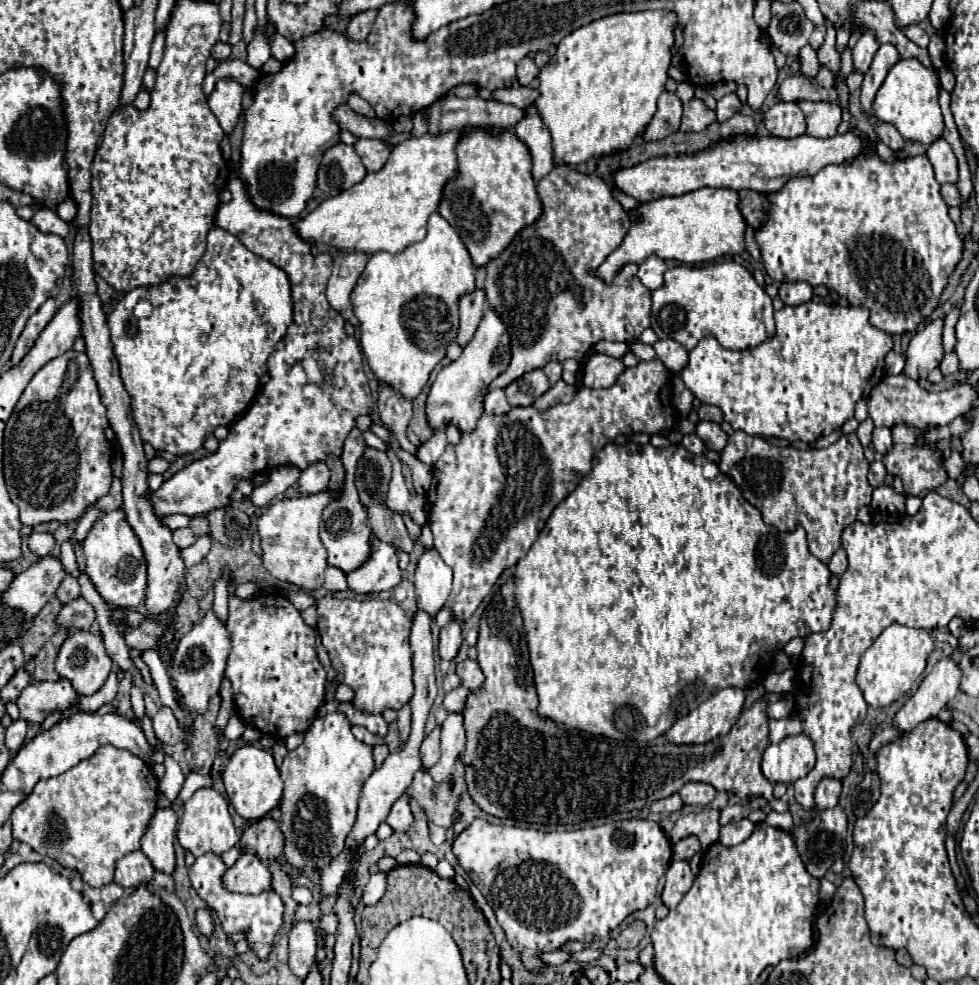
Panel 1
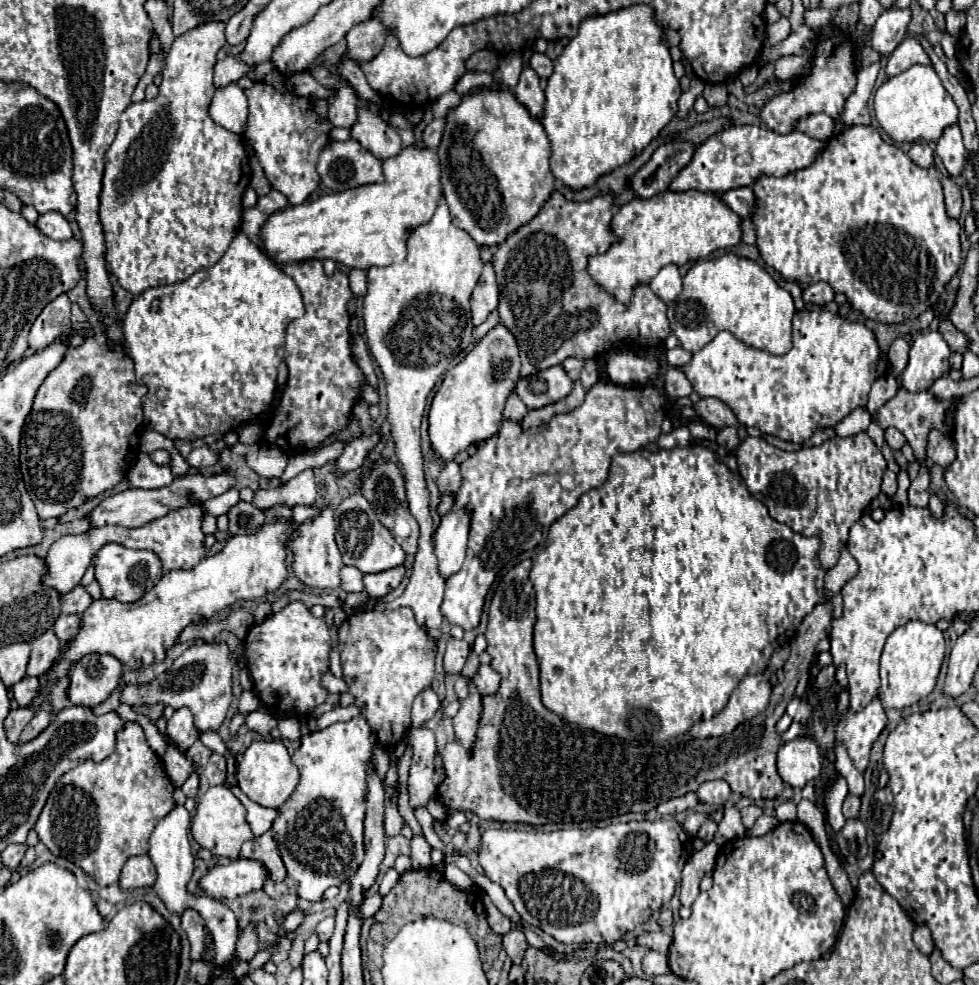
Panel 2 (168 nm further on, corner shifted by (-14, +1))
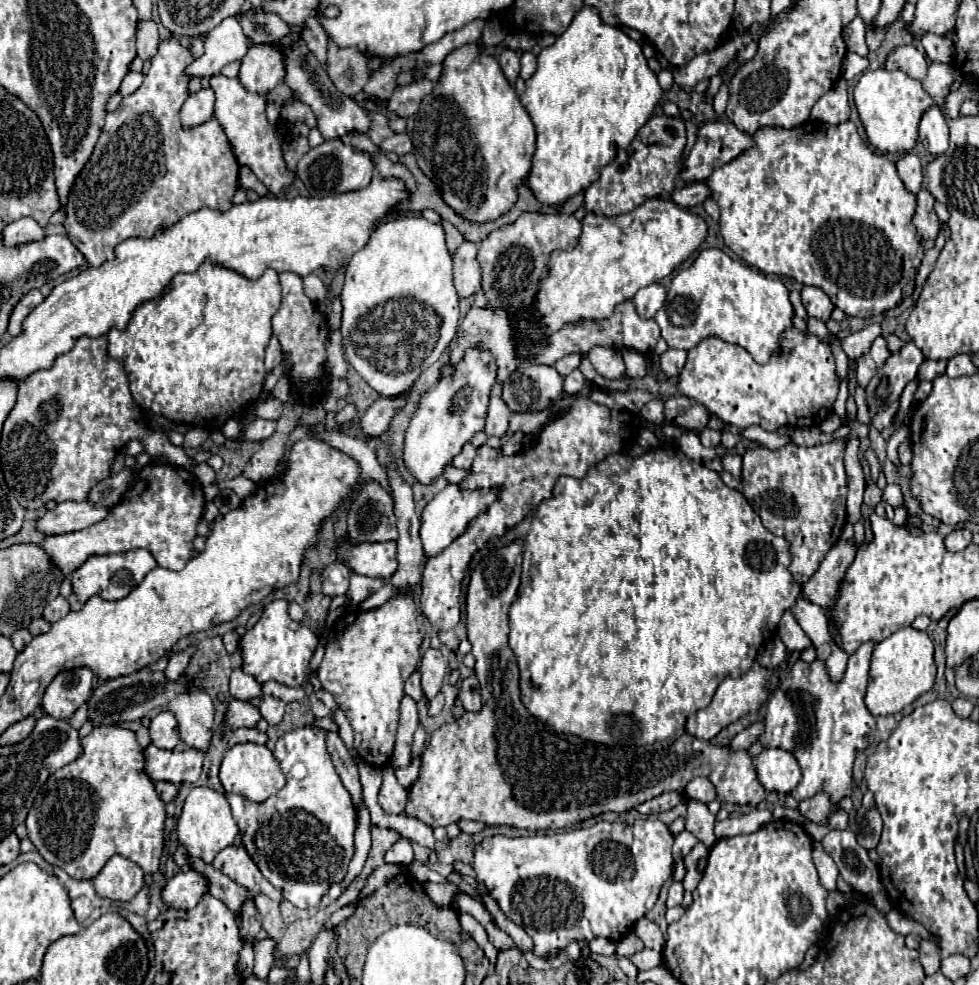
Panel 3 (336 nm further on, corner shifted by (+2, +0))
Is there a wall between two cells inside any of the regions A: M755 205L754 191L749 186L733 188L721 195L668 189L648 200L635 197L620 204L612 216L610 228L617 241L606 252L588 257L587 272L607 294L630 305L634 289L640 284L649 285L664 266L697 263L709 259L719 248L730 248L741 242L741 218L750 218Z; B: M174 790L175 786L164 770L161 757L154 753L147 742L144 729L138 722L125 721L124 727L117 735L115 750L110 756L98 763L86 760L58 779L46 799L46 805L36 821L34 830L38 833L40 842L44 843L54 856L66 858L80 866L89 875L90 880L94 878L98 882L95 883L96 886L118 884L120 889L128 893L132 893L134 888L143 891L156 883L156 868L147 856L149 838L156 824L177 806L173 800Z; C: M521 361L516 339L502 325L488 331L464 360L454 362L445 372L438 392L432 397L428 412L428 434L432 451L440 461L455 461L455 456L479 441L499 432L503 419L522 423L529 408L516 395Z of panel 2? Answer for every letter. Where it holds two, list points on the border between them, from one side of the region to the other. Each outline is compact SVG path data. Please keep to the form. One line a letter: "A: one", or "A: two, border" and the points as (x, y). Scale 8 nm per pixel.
A: two, border (719, 195), (729, 207), (741, 217)
B: two, border (146, 855), (132, 855), (121, 867), (117, 883)
C: two, border (514, 391), (506, 398), (502, 411), (503, 418)

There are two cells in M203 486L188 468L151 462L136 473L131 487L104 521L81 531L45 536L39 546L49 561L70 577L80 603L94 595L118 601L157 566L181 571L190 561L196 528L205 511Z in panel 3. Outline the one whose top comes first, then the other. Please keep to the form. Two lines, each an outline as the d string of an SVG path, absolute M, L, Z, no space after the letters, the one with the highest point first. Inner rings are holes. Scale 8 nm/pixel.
M151 462L136 473L131 487L104 521L81 531L45 536L39 546L66 577L92 555L127 553L138 548L146 549L156 559L157 566L181 571L194 555L196 528L205 511L203 486L188 468Z
M131 549L127 553L109 553L88 557L70 576L73 593L80 603L86 603L90 597L98 595L106 601L118 601L130 594L152 569L157 567L156 559L146 549Z

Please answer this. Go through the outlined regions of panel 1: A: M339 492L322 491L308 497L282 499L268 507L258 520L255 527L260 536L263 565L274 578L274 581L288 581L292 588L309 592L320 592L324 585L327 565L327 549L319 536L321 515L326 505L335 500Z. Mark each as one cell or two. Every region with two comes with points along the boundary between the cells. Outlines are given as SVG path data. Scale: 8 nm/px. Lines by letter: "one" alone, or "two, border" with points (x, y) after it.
A: one

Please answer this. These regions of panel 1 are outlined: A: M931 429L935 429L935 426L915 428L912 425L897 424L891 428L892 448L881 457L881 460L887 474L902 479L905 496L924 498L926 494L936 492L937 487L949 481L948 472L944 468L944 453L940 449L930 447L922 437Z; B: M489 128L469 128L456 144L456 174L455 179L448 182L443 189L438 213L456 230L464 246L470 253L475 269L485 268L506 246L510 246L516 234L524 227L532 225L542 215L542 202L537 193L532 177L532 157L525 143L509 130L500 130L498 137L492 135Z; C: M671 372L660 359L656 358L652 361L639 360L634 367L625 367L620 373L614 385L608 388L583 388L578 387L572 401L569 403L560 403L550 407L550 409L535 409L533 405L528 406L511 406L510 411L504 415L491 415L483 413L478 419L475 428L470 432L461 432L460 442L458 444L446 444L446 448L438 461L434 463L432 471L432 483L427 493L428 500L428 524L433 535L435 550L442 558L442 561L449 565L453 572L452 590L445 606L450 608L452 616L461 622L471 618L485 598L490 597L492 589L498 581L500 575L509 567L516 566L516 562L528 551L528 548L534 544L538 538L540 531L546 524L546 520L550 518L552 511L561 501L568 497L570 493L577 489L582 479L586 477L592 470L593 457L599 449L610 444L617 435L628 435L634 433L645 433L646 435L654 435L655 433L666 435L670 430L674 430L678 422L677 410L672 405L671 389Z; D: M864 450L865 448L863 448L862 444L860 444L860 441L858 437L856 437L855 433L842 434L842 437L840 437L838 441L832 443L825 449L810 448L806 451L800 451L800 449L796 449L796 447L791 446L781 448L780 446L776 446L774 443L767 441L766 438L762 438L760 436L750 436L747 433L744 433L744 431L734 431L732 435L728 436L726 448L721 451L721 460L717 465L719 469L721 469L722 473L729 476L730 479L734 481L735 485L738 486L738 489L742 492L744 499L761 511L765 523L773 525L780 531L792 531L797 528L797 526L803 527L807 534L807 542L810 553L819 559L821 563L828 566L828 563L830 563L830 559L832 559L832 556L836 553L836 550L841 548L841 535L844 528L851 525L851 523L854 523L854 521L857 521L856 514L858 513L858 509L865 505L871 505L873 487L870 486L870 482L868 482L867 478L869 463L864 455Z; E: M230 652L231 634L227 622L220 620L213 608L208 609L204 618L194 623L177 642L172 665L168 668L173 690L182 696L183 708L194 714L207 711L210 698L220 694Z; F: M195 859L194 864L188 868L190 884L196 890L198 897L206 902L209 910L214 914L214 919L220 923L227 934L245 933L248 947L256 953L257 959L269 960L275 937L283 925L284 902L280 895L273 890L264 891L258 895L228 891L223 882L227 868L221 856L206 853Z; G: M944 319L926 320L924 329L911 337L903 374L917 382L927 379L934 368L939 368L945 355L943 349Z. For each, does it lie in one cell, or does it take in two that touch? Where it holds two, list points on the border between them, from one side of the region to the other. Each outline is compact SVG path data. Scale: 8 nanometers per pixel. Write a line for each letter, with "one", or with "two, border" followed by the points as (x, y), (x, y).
A: one
B: one
C: one
D: one
E: one
F: one
G: one

